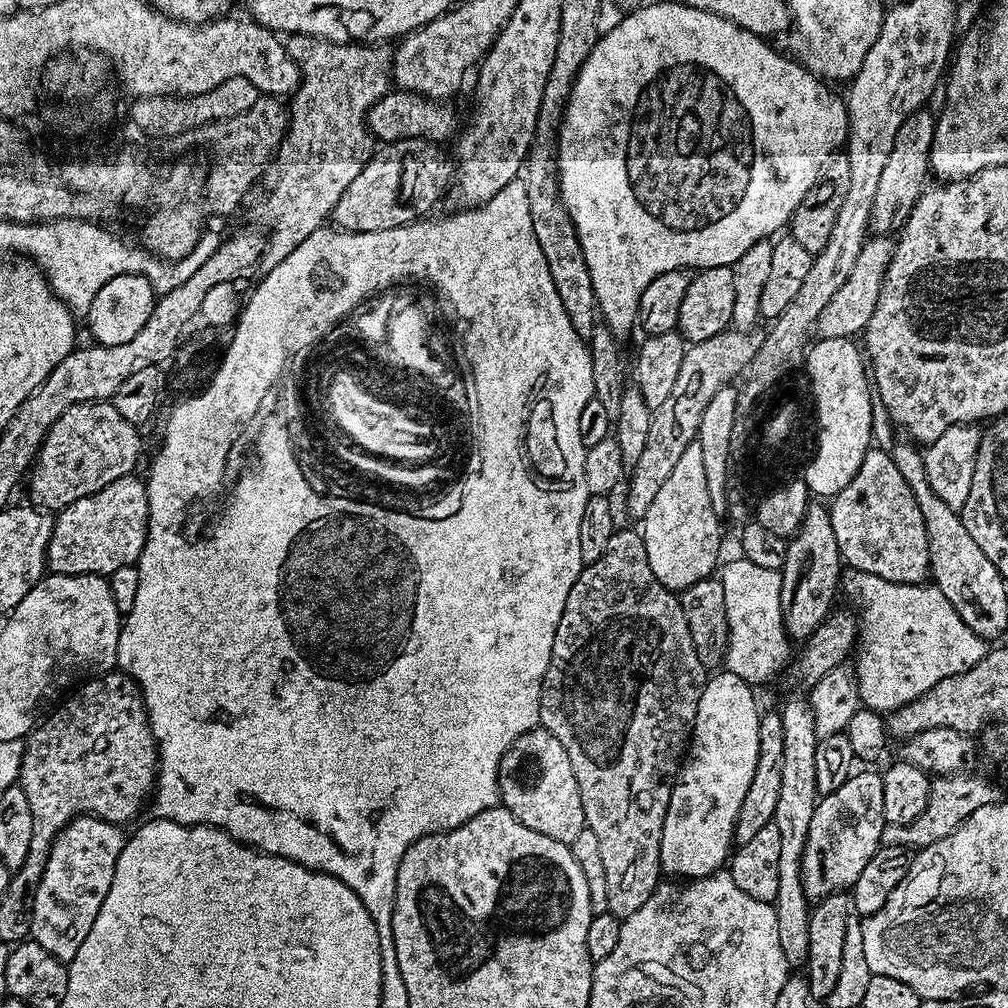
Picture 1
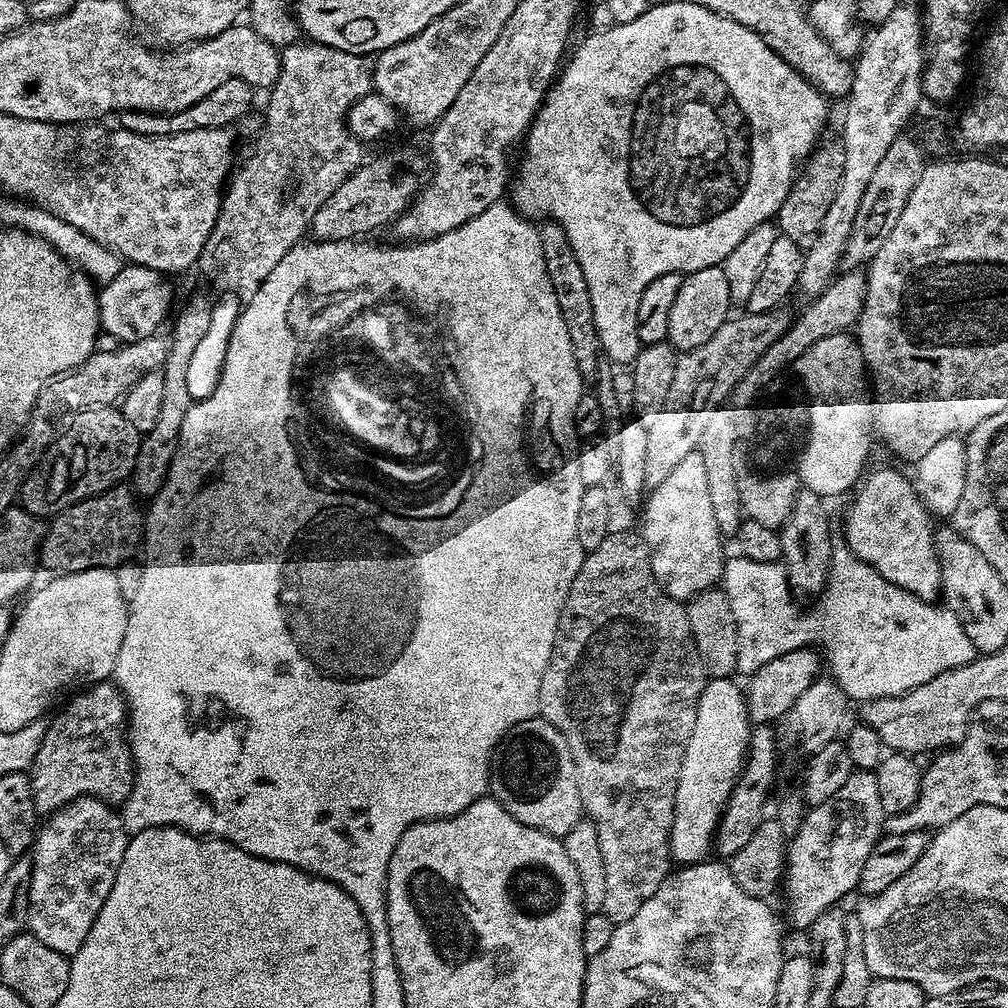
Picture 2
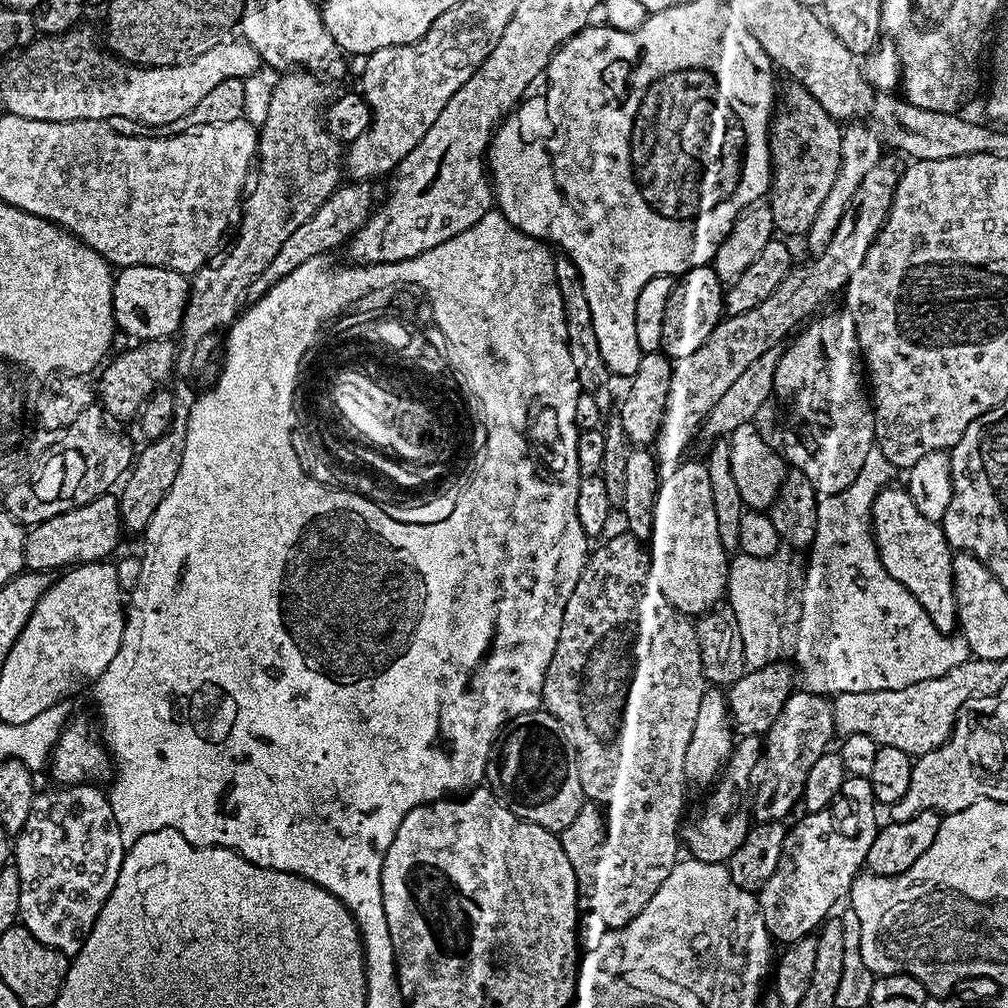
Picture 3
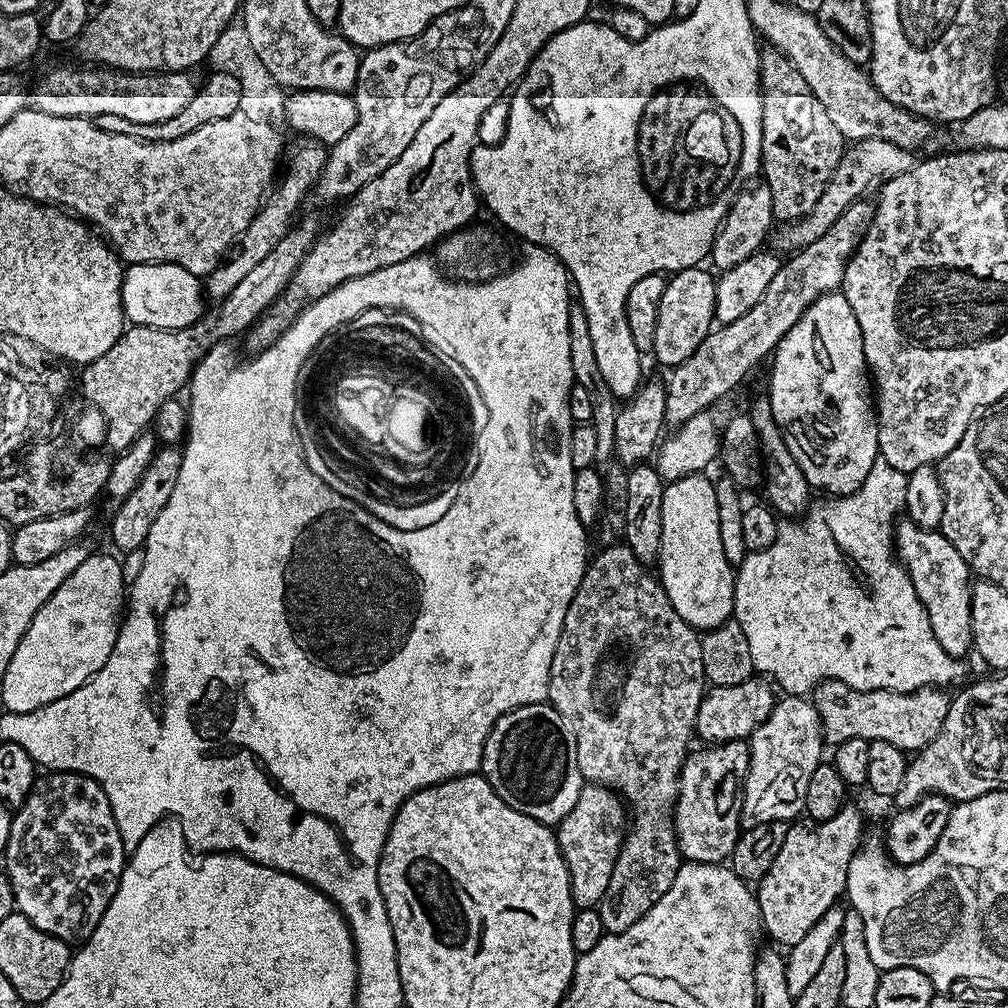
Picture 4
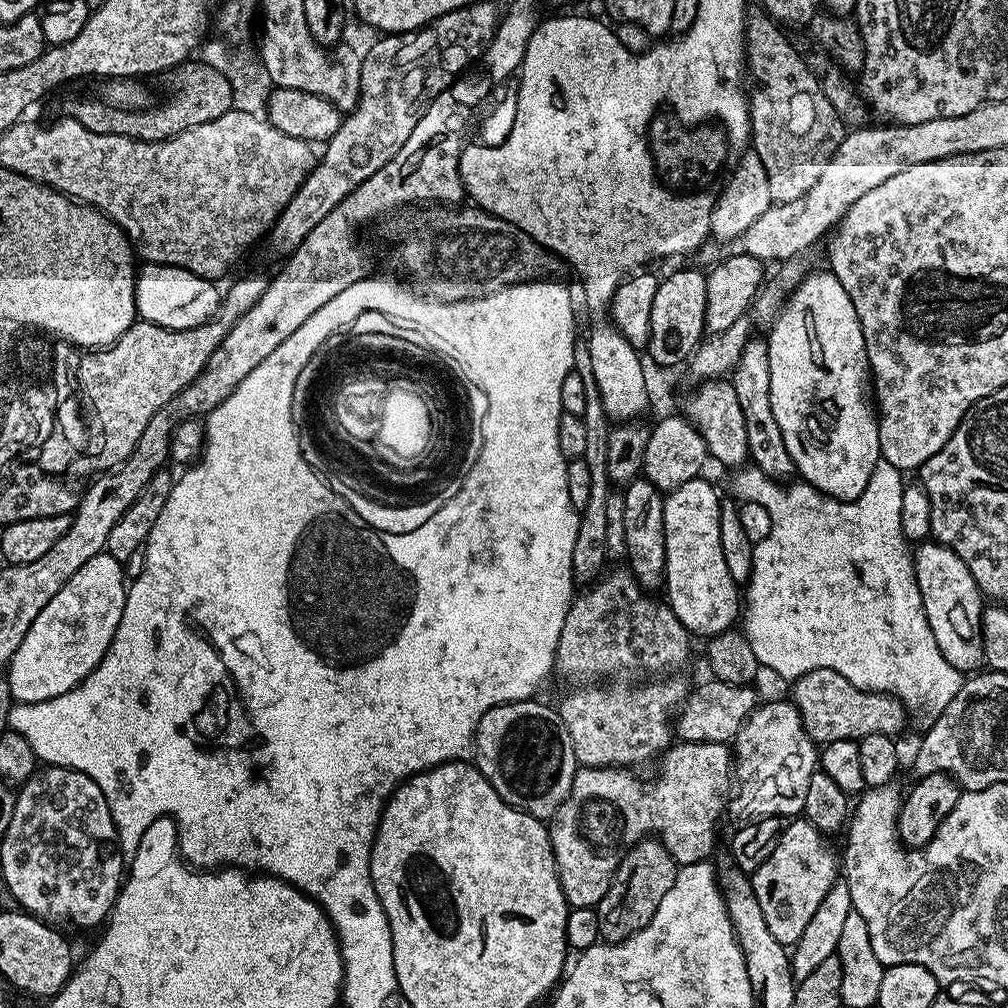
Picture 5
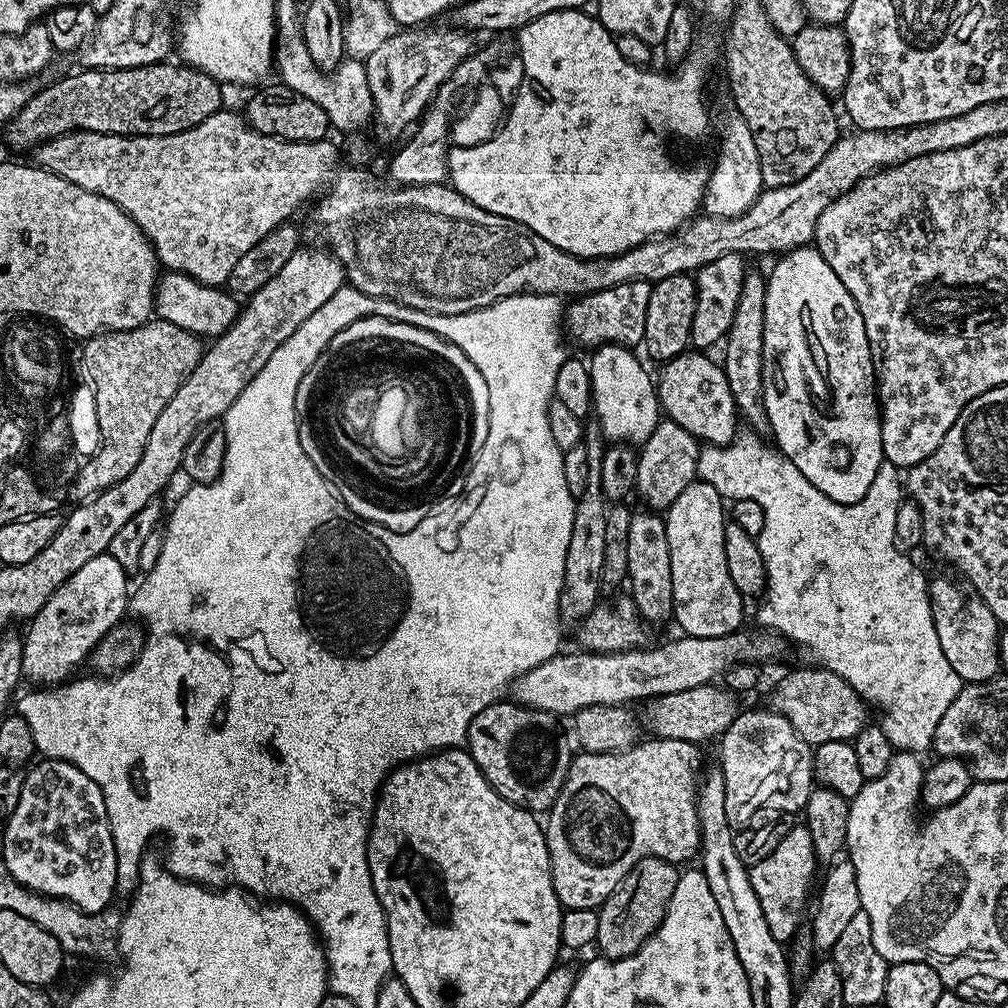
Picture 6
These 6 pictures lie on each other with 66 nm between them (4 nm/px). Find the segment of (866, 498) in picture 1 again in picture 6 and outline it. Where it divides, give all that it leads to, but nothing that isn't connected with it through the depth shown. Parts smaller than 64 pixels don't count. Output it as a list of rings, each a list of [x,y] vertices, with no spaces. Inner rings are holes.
[[[935,579],[928,586],[928,597],[932,600],[934,630],[938,630],[942,654],[946,654],[946,662],[954,666],[954,674],[958,674],[958,678],[964,684],[981,684],[987,680],[995,680],[1002,672],[1000,667],[1002,625],[994,618],[986,602],[979,598],[968,600],[969,593],[961,588],[955,588],[944,580]]]

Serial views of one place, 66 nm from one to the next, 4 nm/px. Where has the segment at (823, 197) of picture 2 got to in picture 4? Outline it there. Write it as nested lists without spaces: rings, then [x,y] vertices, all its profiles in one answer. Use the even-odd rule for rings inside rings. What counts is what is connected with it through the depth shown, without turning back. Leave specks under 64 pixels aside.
[[[765,47],[760,54],[760,97],[762,98],[762,150],[760,166],[763,183],[772,199],[772,214],[777,221],[800,220],[814,208],[818,198],[832,181],[836,167],[846,151],[846,141],[838,126],[834,126],[826,114],[822,102],[814,98],[814,90],[806,86],[806,78],[794,70],[794,66],[777,48]]]

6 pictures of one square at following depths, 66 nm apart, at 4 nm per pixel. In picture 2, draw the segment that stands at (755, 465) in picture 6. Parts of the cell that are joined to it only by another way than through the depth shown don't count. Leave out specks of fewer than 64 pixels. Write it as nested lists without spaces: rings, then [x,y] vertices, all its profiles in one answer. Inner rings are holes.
[[[846,546],[833,547],[828,583],[813,603],[817,604],[809,612],[799,612],[796,609],[797,601],[788,586],[783,563],[735,559],[728,558],[724,561],[722,587],[730,598],[734,622],[738,622],[737,673],[756,672],[766,666],[766,662],[778,658],[778,654],[786,654],[795,648],[819,646],[826,661],[827,671],[828,668],[832,671],[829,672],[831,679],[848,695],[849,701],[863,702],[909,692],[914,686],[922,686],[930,682],[930,678],[962,666],[976,659],[978,655],[970,638],[966,638],[966,630],[962,630],[958,618],[947,606],[923,600],[894,586],[894,582],[886,582],[886,578],[882,578],[878,570],[859,560]]]

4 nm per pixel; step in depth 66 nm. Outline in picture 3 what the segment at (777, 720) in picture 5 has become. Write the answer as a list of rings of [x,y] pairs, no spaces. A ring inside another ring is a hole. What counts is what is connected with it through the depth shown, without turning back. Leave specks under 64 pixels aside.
[[[803,690],[793,691],[786,706],[782,706],[782,714],[778,714],[764,740],[762,771],[750,800],[750,808],[757,821],[783,821],[784,815],[795,804],[797,807],[801,803],[806,774],[810,774],[810,766],[814,766],[814,762],[818,762],[820,755],[831,745],[828,743],[835,732],[832,706],[824,696]]]

